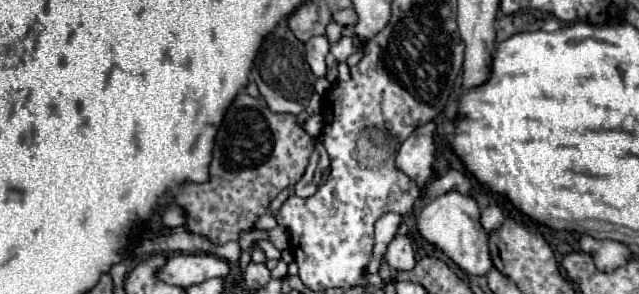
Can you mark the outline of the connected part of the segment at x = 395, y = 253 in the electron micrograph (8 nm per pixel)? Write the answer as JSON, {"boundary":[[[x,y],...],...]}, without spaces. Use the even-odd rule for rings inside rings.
{"boundary":[[[395,236],[387,246],[387,262],[393,270],[411,270],[415,266],[415,252],[411,248],[411,240],[407,236]]]}

